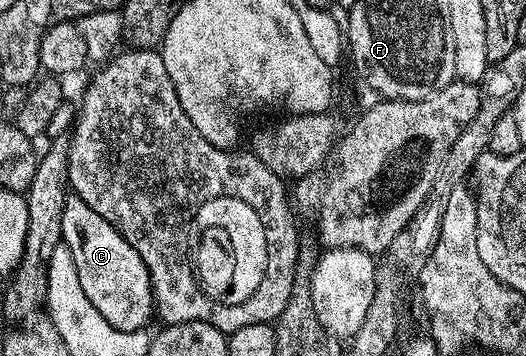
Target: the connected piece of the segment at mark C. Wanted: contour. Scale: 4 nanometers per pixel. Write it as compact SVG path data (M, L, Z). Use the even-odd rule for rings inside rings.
M69 194L65 200L61 239L74 259L83 293L115 330L139 331L146 327L149 319L154 319L153 287L147 266L143 258L139 258L139 250L76 194Z

